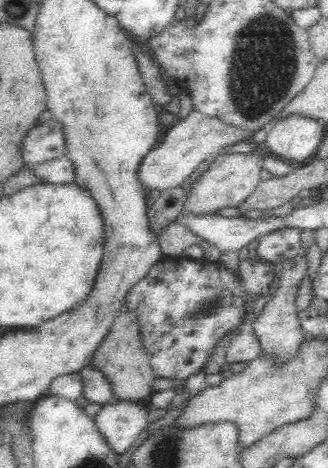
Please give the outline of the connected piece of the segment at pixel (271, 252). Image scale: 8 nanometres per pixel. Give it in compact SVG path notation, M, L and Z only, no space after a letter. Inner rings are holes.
M280 228L264 234L256 244L256 256L280 263L292 255L301 254L301 230L299 228Z

